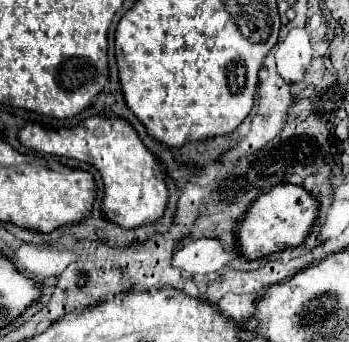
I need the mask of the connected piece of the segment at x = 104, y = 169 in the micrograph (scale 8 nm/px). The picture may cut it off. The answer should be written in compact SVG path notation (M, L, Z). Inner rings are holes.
M89 116L73 128L57 130L47 130L41 124L25 124L17 132L17 138L25 148L93 164L103 178L101 208L111 222L123 228L139 228L163 216L169 198L163 168L127 120Z

